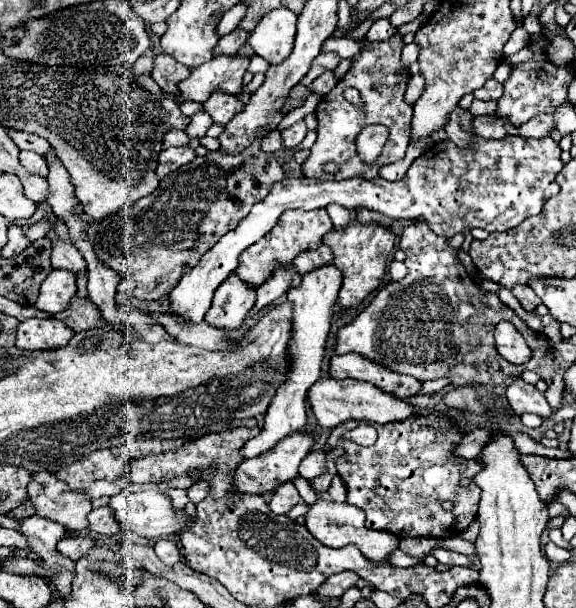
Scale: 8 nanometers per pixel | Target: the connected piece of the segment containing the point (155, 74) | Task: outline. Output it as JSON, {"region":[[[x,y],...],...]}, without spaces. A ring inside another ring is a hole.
{"region":[[[160,53],[156,59],[154,59],[154,69],[152,69],[152,79],[168,93],[168,95],[174,95],[178,97],[180,91],[178,91],[178,83],[188,79],[190,77],[190,67],[178,63],[172,55],[168,53]]]}

